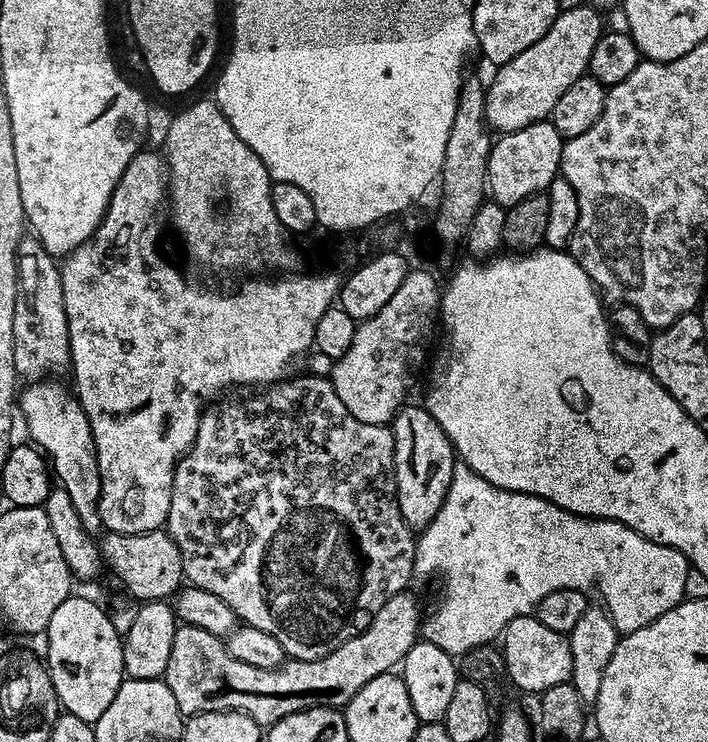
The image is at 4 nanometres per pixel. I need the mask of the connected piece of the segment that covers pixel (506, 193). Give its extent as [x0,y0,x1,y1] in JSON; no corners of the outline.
[486,119,564,210]

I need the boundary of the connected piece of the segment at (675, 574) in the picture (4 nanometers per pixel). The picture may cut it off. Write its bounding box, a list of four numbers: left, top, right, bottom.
[414,462,690,658]

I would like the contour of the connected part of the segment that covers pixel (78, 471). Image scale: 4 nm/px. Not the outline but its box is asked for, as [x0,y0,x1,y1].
[18,378,102,534]

